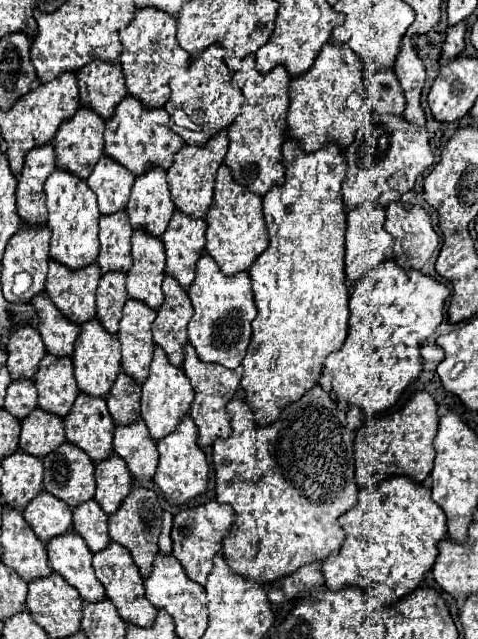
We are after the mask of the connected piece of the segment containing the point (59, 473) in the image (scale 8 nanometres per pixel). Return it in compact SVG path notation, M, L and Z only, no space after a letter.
M62 443L44 457L44 489L70 507L94 497L94 463L82 449Z

